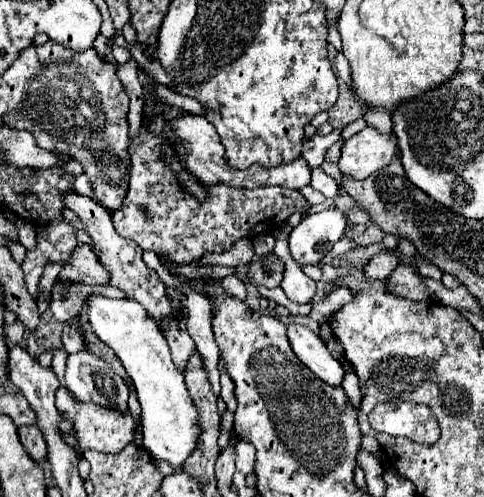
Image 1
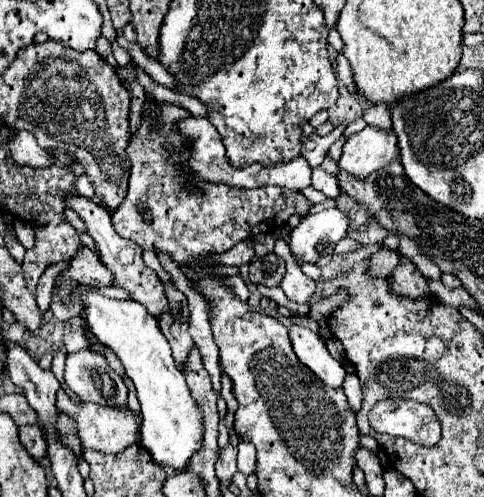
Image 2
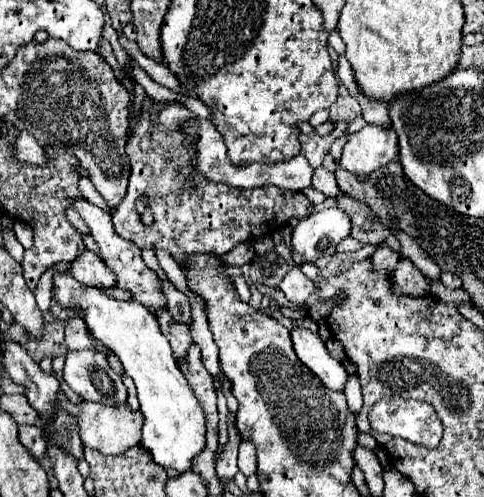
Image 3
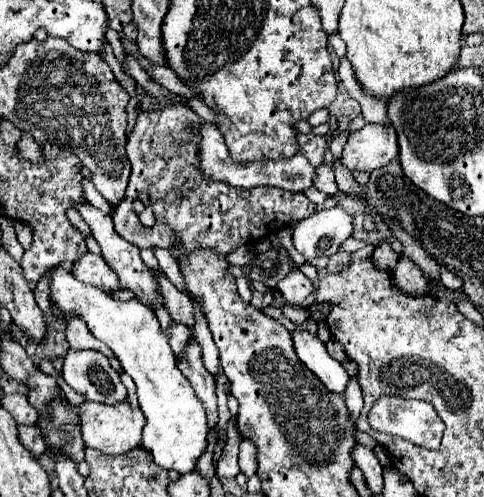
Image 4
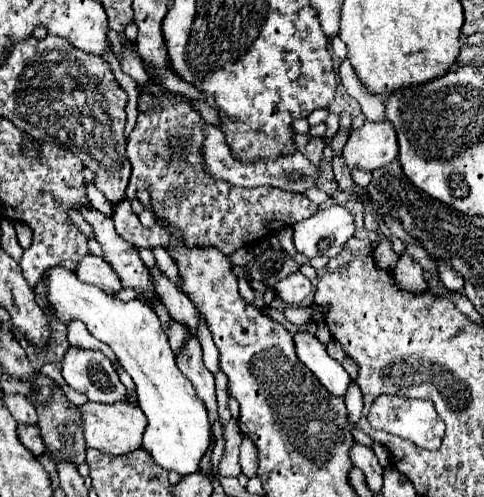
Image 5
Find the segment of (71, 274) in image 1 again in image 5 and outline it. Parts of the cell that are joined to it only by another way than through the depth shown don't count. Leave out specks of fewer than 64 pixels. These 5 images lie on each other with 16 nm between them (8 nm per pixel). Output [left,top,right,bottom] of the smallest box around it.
[76,254,122,294]

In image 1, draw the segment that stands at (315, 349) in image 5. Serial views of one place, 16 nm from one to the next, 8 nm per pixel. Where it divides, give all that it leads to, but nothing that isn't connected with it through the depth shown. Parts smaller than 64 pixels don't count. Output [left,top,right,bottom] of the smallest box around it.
[288,324,344,386]

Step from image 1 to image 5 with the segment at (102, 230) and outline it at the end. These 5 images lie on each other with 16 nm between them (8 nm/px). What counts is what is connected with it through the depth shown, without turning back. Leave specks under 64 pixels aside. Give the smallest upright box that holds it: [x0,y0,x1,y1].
[80,208,158,300]

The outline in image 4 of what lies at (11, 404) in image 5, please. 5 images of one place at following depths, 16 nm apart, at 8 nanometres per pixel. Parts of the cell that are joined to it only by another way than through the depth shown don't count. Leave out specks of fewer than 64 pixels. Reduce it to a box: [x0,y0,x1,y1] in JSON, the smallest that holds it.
[2,394,38,424]

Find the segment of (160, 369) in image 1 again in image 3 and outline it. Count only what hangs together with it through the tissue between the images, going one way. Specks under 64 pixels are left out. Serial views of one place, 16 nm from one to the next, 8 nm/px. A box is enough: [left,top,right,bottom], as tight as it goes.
[52,270,206,474]

